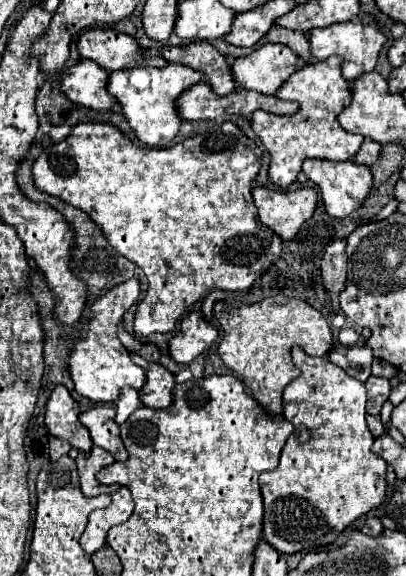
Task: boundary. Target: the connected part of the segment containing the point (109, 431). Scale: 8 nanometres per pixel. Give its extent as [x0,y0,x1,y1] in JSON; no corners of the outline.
[79,404,127,460]

